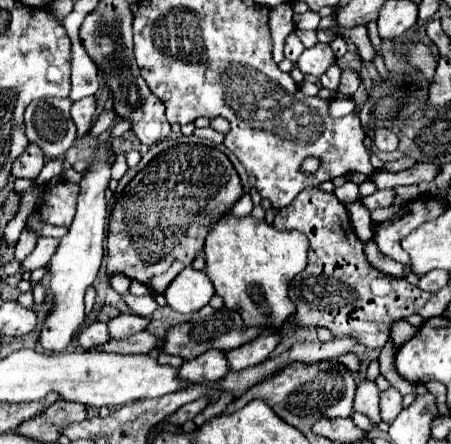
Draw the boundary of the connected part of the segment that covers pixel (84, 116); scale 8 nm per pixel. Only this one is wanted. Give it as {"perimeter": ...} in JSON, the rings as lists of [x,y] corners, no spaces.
{"perimeter":[[[85,97],[77,103],[73,103],[71,117],[77,125],[77,141],[81,141],[87,135],[87,131],[91,129],[93,113],[95,113],[95,97]]]}

